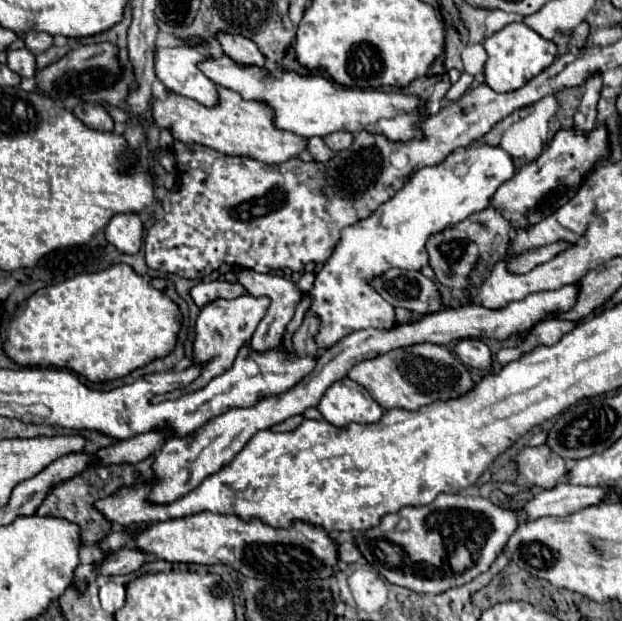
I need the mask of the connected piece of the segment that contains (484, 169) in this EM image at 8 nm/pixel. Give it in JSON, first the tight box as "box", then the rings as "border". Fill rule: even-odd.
{"box":[309,144,515,348],"border":[[[489,144],[461,148],[441,164],[417,170],[389,202],[381,204],[369,218],[345,228],[333,256],[317,272],[315,286],[309,292],[313,296],[311,310],[321,318],[317,346],[329,348],[363,328],[391,328],[395,324],[393,306],[373,292],[367,280],[389,268],[421,270],[429,262],[425,252],[427,238],[473,212],[485,210],[489,196],[513,176],[515,162],[503,148]]]}

